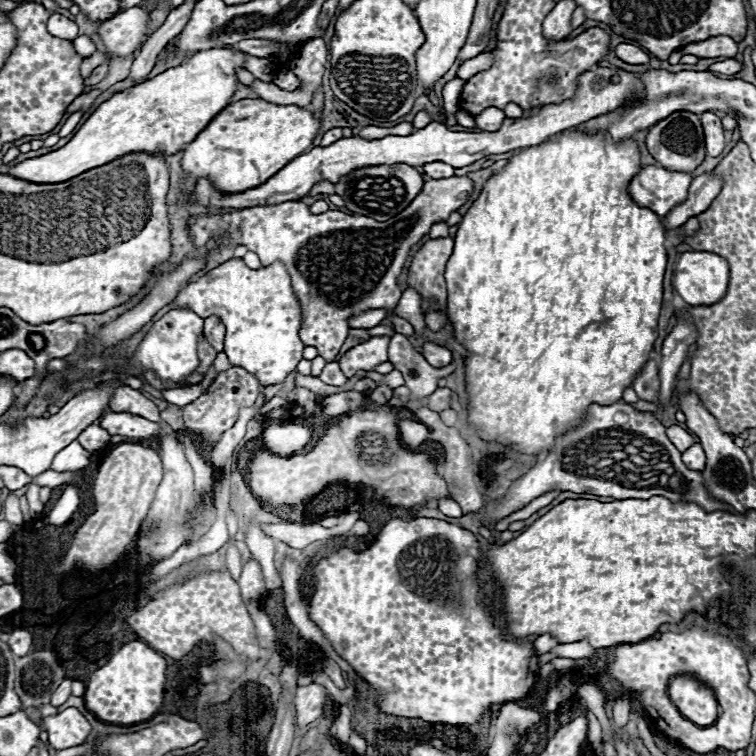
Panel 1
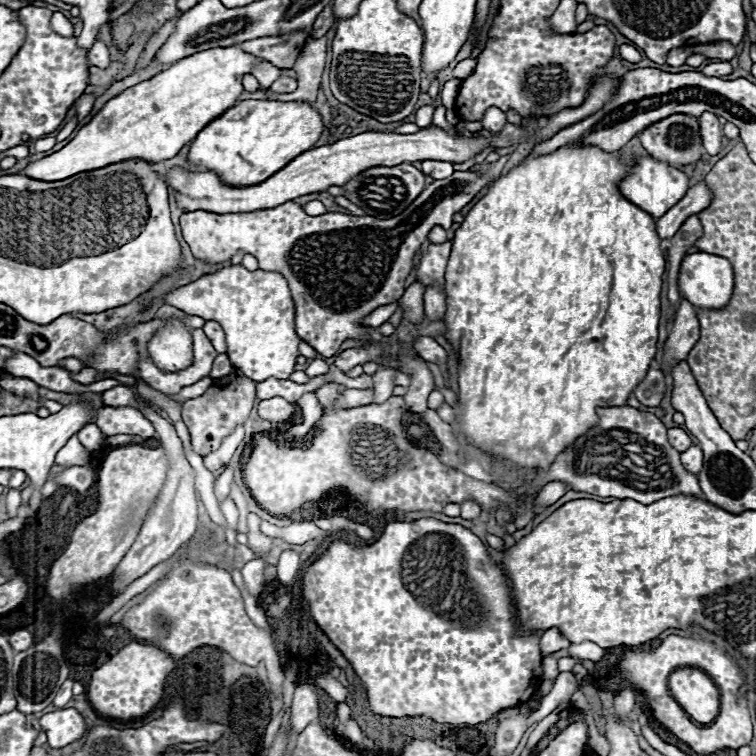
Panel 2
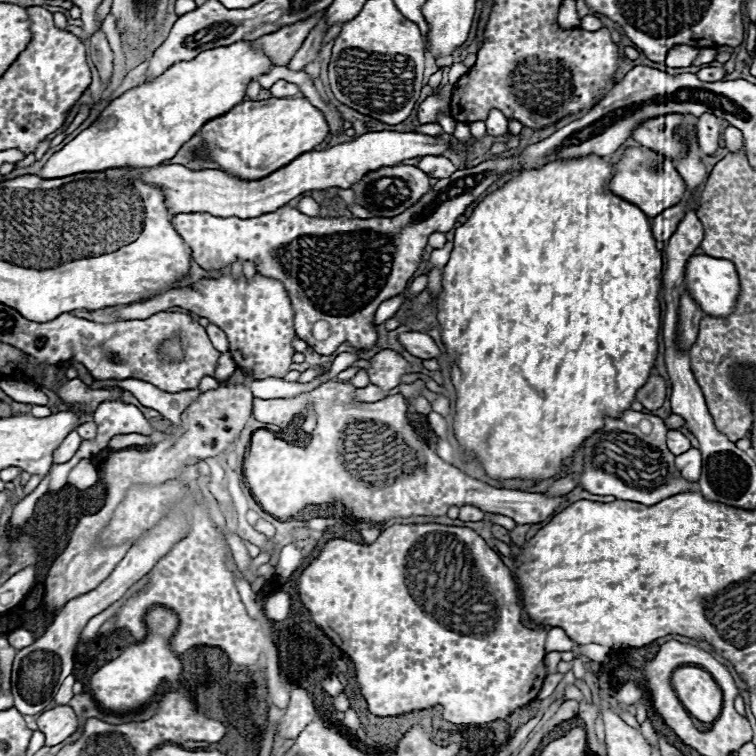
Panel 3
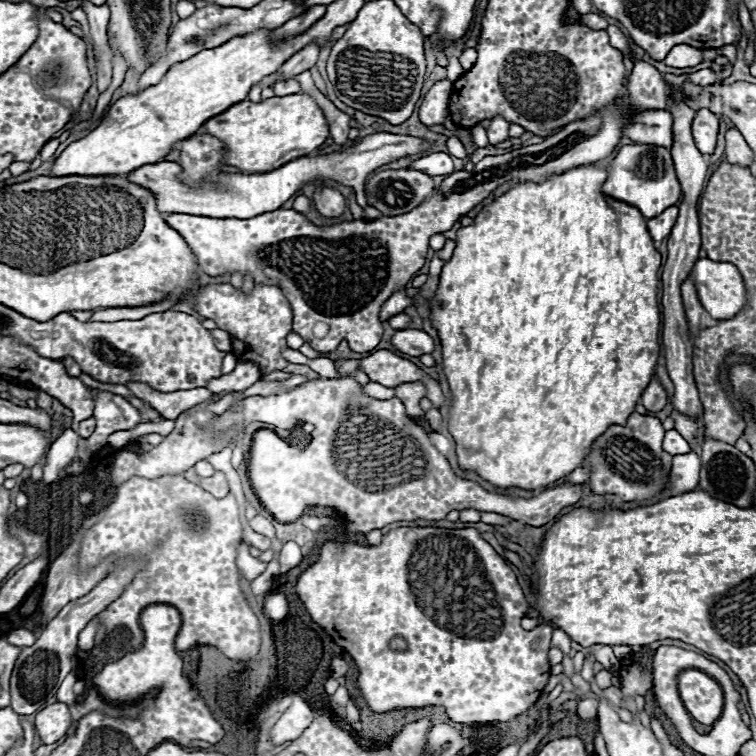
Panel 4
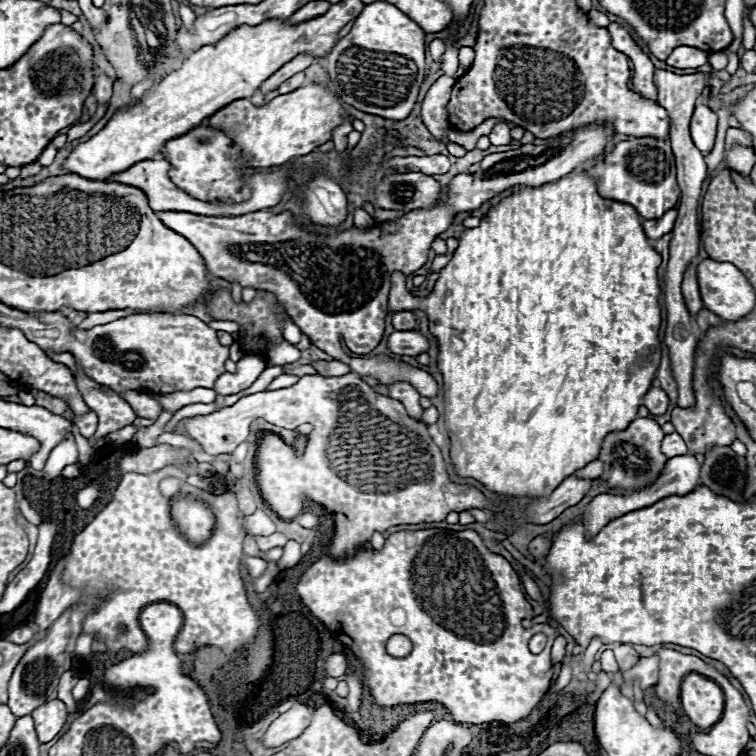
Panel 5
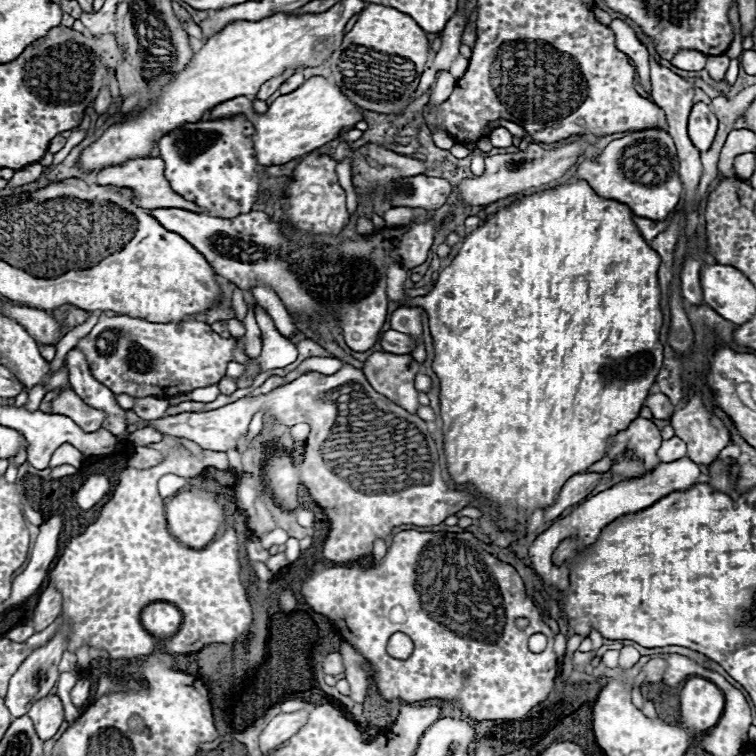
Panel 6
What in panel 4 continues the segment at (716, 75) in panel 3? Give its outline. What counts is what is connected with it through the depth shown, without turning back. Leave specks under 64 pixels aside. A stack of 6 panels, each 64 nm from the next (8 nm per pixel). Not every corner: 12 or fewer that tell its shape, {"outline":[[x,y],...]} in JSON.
{"outline":[[698,70],[690,74],[696,84],[714,84],[718,76],[714,70]]}

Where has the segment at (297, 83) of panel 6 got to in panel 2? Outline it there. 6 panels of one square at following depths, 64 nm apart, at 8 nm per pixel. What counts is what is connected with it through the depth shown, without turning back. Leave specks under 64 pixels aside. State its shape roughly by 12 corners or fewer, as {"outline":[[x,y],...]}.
{"outline":[[280,76],[270,86],[274,92],[296,90],[296,80]]}

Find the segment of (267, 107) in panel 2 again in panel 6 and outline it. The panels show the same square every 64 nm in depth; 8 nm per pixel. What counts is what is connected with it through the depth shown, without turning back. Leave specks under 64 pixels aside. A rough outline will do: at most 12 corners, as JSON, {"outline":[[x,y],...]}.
{"outline":[[322,76],[258,114],[246,96],[212,120],[244,116],[260,166],[286,164],[362,120]]}

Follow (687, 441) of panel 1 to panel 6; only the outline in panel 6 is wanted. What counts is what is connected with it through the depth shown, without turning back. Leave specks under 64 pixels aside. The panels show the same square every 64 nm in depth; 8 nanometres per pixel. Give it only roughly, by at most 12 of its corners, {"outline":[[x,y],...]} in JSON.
{"outline":[[676,436],[662,440],[662,462],[686,456],[686,444]]}

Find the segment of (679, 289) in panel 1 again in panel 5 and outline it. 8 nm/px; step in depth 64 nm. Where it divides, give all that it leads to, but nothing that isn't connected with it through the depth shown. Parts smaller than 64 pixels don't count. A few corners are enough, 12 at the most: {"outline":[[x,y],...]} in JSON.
{"outline":[[730,262],[696,268],[704,308],[740,320],[754,290]]}

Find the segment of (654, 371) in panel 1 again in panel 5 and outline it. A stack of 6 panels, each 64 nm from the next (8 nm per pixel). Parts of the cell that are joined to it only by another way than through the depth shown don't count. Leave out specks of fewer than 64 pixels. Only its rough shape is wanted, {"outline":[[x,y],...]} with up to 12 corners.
{"outline":[[658,386],[646,392],[644,406],[656,416],[664,414],[670,400]]}

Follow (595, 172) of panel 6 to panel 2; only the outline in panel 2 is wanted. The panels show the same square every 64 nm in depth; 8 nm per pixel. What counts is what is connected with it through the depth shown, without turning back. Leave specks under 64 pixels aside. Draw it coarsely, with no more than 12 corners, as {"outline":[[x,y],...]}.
{"outline":[[648,156],[634,160],[620,192],[664,216],[688,192],[686,172]]}

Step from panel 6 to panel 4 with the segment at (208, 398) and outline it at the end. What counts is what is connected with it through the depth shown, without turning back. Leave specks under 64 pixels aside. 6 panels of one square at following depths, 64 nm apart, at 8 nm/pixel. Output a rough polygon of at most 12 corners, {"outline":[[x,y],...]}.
{"outline":[[142,382],[126,384],[132,394],[176,420],[208,400],[206,388],[158,392]]}

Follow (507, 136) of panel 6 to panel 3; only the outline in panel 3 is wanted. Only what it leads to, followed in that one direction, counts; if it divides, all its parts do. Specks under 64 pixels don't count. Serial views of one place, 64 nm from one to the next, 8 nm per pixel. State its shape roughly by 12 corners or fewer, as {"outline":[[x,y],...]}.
{"outline":[[490,110],[486,130],[490,136],[508,132],[508,118],[500,110]]}

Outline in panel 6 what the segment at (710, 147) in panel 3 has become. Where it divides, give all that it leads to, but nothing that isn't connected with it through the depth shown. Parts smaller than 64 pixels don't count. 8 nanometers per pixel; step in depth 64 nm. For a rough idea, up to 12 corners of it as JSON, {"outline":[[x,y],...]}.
{"outline":[[694,104],[688,134],[700,152],[710,150],[718,120],[708,104]]}

